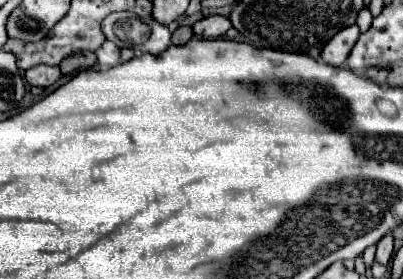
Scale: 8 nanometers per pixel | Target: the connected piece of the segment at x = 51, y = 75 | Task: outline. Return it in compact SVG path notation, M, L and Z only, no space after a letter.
M35 65L25 71L25 79L29 85L39 85L39 87L49 87L61 77L59 67L49 67L49 65Z

